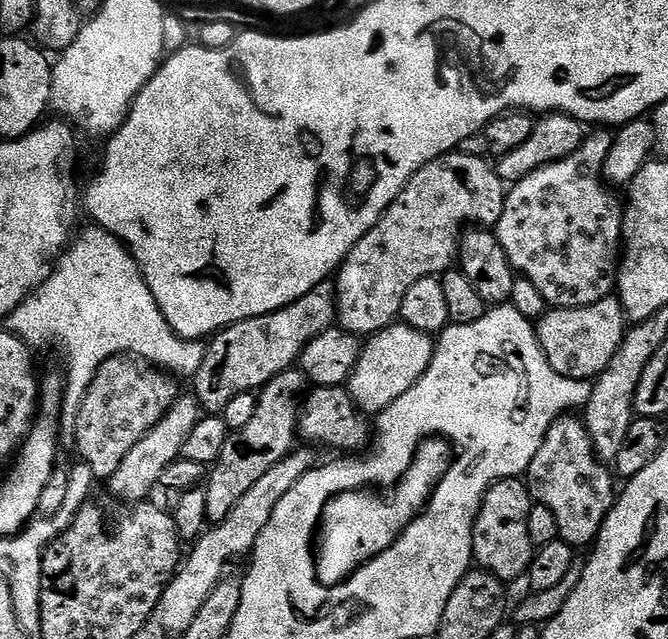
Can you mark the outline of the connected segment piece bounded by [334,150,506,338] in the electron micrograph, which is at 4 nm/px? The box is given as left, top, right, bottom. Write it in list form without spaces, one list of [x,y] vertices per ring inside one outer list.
[[[468,150],[448,152],[422,166],[335,273],[339,327],[367,338],[397,323],[406,290],[422,278],[439,277],[449,271],[457,263],[466,226],[498,223],[505,195],[504,181],[480,154]]]

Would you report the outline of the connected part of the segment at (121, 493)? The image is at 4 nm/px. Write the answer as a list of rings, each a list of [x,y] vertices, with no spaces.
[[[181,395],[177,399],[171,410],[140,439],[138,446],[134,446],[134,450],[130,450],[130,454],[122,458],[118,470],[114,470],[114,474],[107,477],[106,484],[109,490],[120,499],[117,501],[147,501],[151,491],[160,484],[162,470],[166,470],[166,466],[170,466],[172,460],[181,459],[182,442],[186,442],[186,434],[190,434],[190,430],[194,430],[194,426],[200,421],[201,412],[202,409],[195,395]]]

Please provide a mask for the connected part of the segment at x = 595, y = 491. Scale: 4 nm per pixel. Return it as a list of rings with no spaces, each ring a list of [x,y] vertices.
[[[576,414],[557,416],[550,430],[546,430],[542,446],[538,446],[538,454],[534,454],[526,473],[533,501],[550,506],[558,521],[560,539],[573,550],[595,545],[596,535],[618,499],[617,489],[612,489],[612,480],[614,476],[609,465],[596,456],[584,421]]]

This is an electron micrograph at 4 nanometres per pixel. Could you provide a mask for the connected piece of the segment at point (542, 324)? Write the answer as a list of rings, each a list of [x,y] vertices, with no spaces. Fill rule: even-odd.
[[[611,295],[581,308],[552,308],[540,317],[535,329],[550,366],[554,366],[554,370],[558,370],[558,374],[562,374],[566,378],[591,382],[602,374],[602,370],[606,370],[606,366],[610,366],[610,358],[614,358],[626,331],[626,317],[619,299],[615,295]]]

